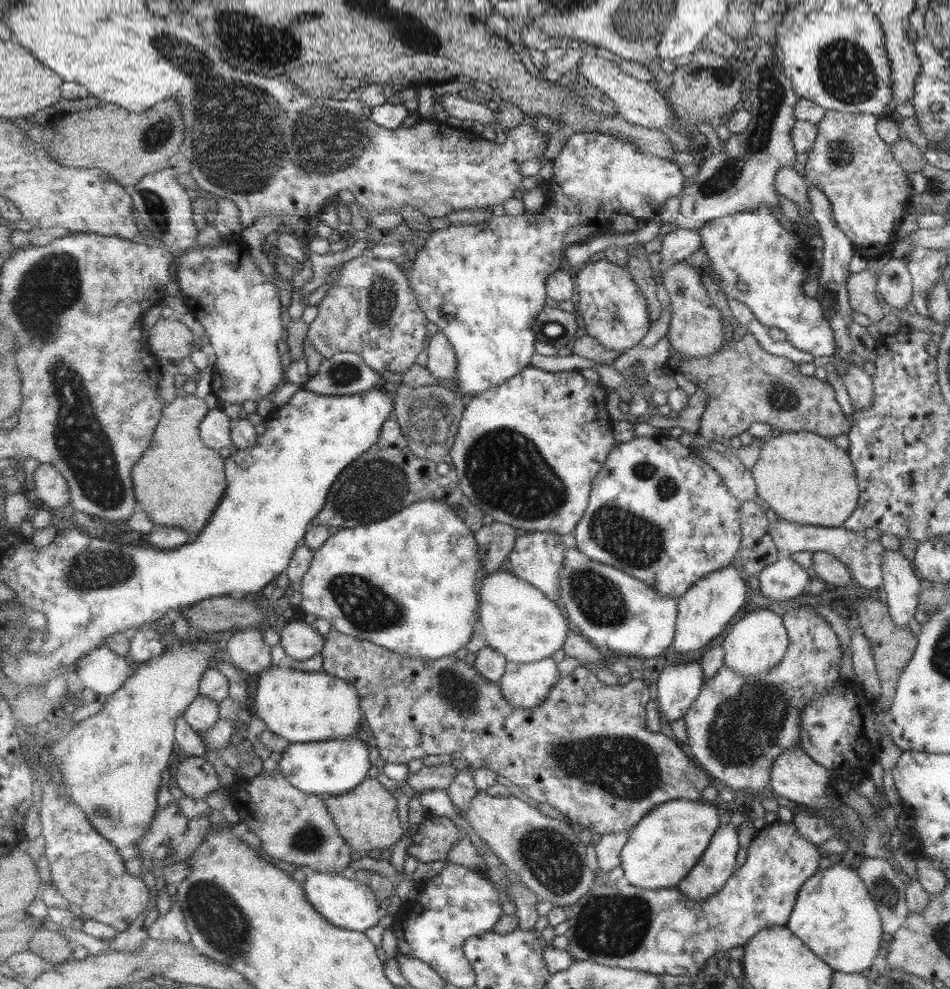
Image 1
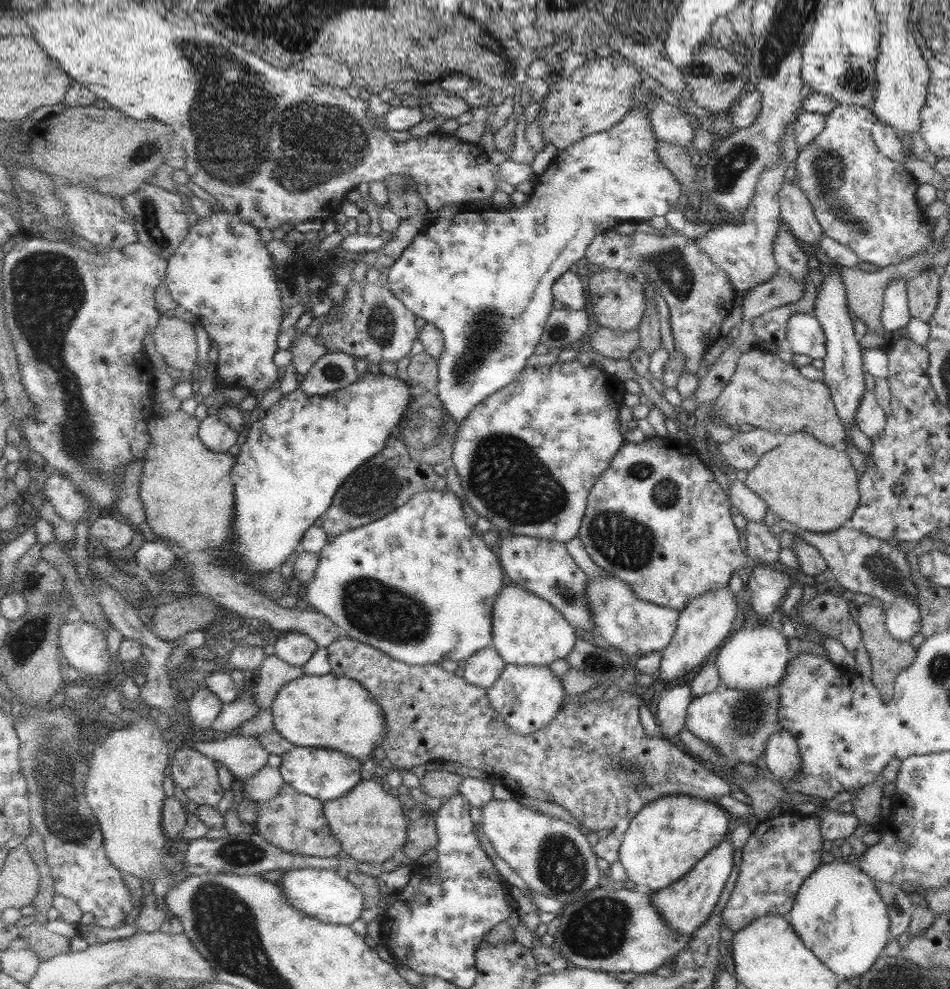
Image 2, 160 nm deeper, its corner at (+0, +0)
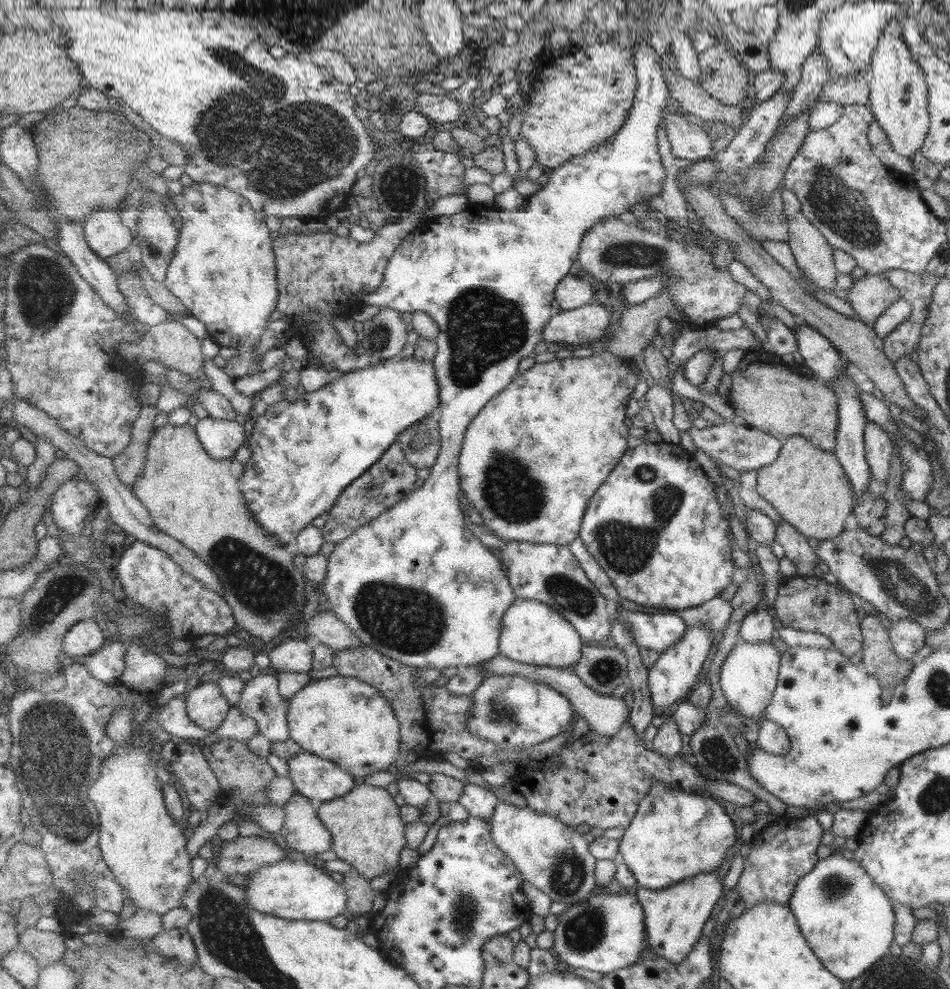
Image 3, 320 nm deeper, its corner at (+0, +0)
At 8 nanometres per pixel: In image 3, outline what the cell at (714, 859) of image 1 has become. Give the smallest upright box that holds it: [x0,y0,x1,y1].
[636,872,725,962]

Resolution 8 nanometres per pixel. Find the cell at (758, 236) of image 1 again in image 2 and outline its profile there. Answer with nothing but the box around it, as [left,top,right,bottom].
[785,312,825,359]

